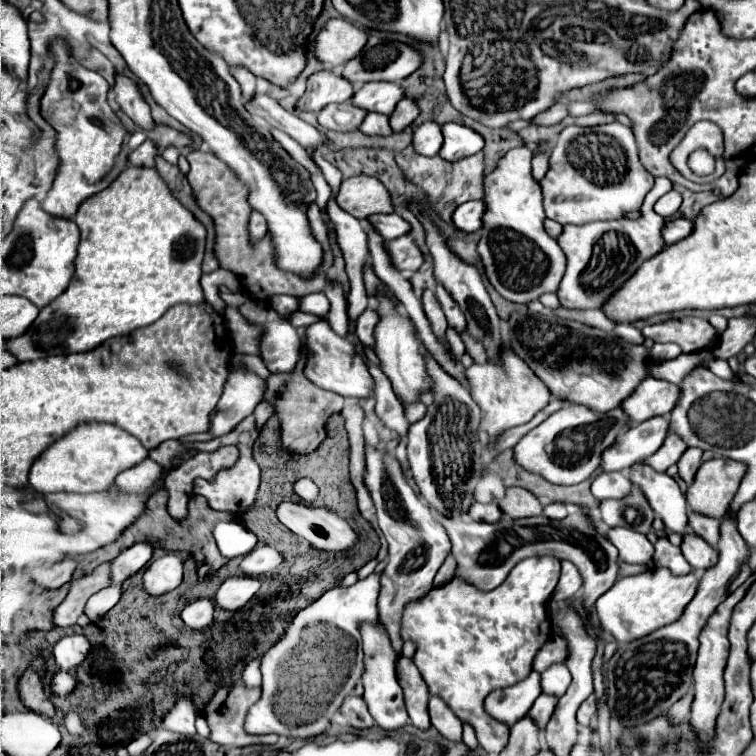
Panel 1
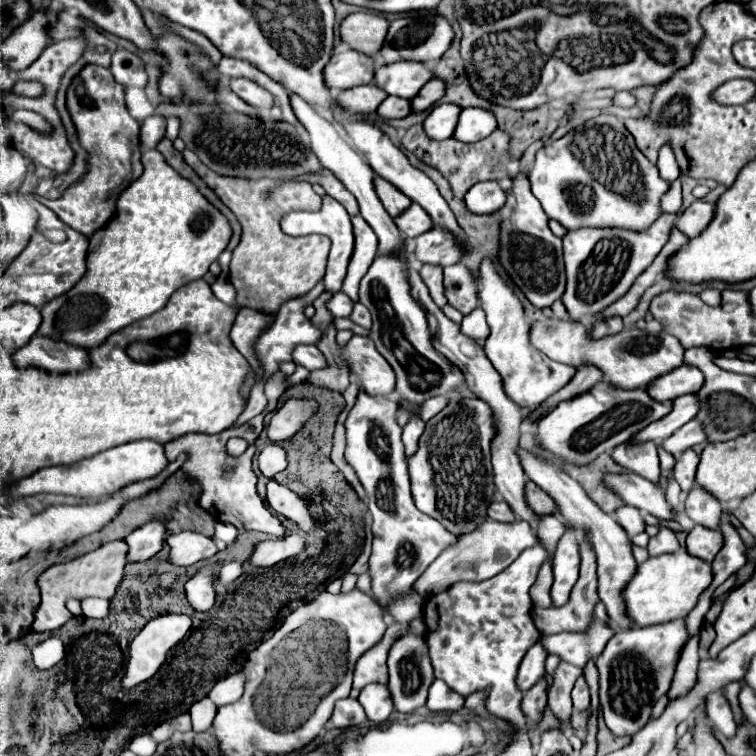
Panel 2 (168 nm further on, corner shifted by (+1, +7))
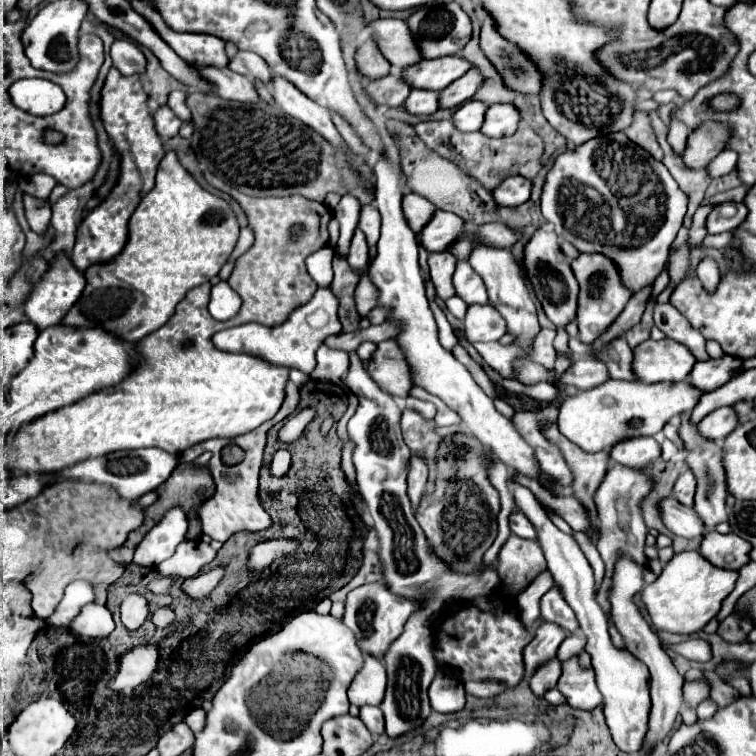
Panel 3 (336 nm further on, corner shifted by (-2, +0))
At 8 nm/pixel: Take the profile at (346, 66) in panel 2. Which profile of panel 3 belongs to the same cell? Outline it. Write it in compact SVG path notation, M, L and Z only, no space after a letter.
M369 36L355 52L355 64L359 66L359 70L363 70L363 74L367 74L369 80L387 76L391 70L391 64L387 62L387 58L379 52L377 48L377 40L375 36Z

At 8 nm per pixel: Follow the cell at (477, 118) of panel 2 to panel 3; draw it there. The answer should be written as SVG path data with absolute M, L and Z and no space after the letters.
M491 104L481 130L489 138L503 138L515 134L519 122L521 122L521 114L513 104Z

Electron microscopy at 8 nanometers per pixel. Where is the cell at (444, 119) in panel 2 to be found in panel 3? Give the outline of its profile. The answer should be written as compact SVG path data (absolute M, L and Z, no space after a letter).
M467 100L465 104L461 104L457 108L453 122L459 126L459 130L479 130L485 120L487 108L489 108L489 104L485 104L485 102Z

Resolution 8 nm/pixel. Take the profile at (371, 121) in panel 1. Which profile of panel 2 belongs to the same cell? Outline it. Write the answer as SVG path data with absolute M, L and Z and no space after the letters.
M386 97L376 109L376 113L384 119L402 119L410 113L410 101L400 97Z

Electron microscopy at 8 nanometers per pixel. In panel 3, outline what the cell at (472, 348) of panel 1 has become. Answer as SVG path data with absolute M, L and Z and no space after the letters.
M491 302L473 304L465 316L465 332L471 344L475 342L495 342L507 334L507 324L503 316L495 310Z

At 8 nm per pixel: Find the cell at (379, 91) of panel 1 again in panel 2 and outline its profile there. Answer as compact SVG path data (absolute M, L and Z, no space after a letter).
M414 61L390 63L374 71L374 85L388 95L396 95L402 99L412 99L412 95L416 95L416 91L420 91L420 87L430 79L430 67Z

